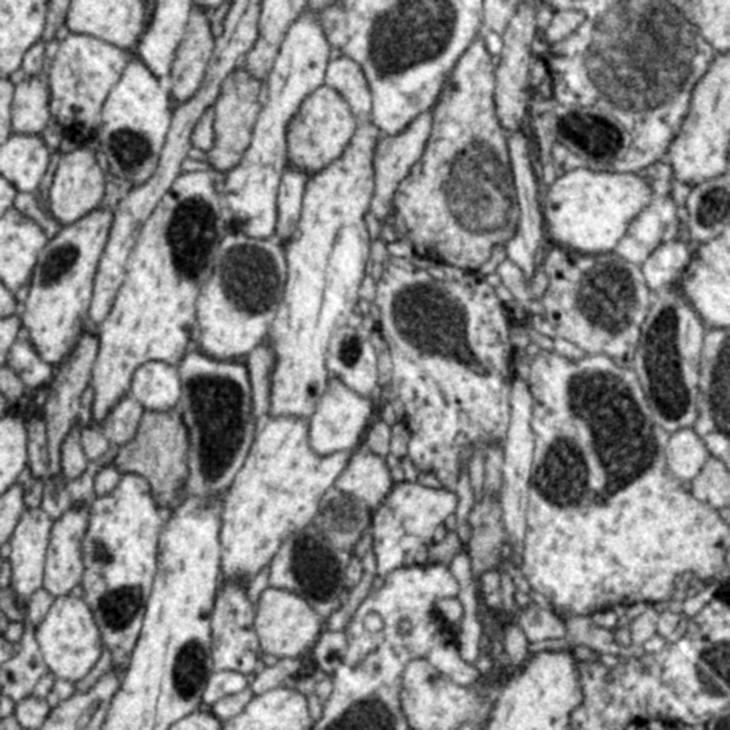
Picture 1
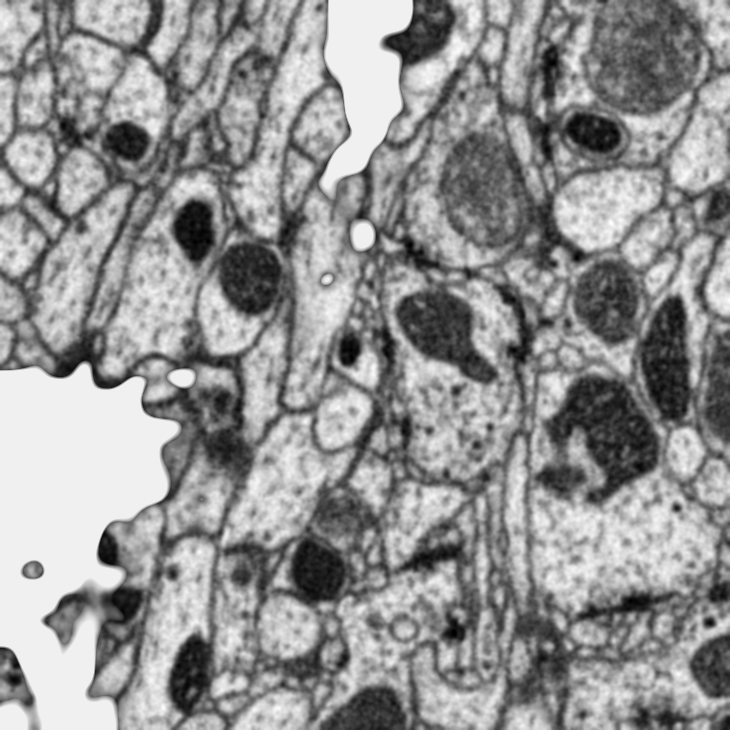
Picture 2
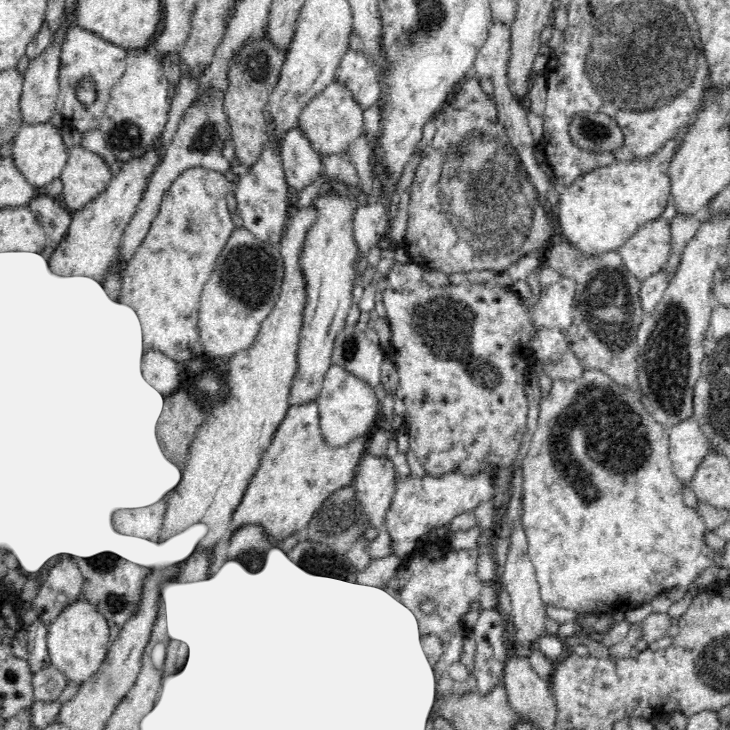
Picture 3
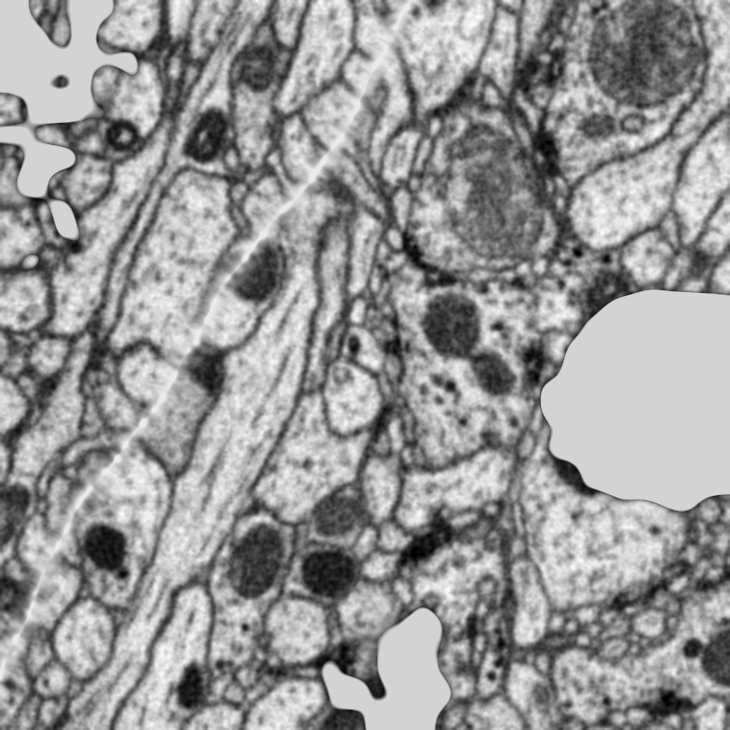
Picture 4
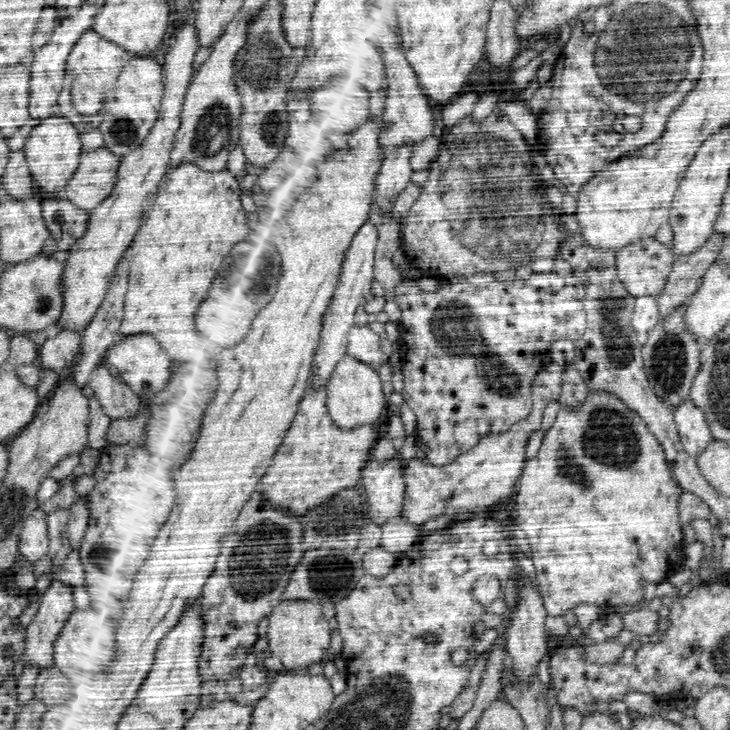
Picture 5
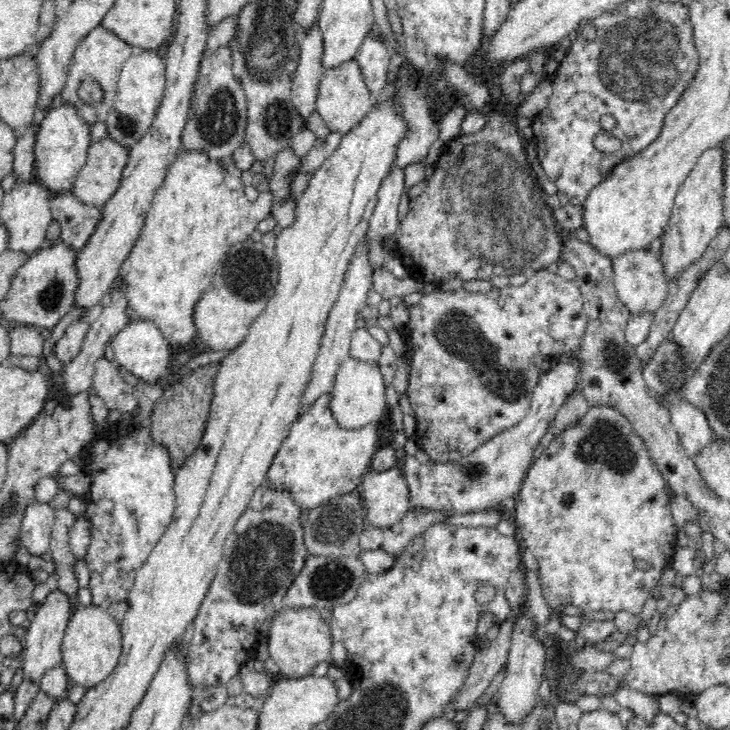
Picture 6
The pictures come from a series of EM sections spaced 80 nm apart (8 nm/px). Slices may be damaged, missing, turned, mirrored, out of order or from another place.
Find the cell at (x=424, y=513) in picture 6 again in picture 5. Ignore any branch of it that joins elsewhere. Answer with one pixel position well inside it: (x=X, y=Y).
(x=398, y=535)

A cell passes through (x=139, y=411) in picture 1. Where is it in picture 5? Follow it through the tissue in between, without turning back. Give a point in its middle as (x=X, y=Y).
(x=119, y=401)

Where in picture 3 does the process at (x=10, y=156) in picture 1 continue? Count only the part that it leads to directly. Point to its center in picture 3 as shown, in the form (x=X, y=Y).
(x=39, y=151)

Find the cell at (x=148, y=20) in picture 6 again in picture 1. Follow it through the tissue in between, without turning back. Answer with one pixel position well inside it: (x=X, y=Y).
(x=105, y=5)

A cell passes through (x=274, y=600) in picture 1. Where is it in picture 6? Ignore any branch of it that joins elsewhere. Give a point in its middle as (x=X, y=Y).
(x=300, y=641)

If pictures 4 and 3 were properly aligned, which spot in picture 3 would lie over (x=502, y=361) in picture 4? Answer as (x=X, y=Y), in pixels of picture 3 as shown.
(x=499, y=366)

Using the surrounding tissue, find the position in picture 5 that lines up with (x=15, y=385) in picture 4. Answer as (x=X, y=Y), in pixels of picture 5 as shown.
(x=16, y=384)

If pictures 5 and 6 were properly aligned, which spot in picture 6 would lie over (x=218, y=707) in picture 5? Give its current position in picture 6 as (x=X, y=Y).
(x=216, y=711)

